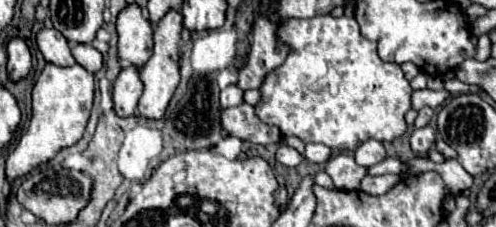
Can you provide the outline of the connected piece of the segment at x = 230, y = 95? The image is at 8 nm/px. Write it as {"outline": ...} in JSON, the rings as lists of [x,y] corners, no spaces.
{"outline":[[[228,85],[228,87],[222,89],[222,93],[220,93],[220,105],[222,105],[222,109],[240,105],[242,101],[244,101],[244,91],[242,91],[238,85]]]}

